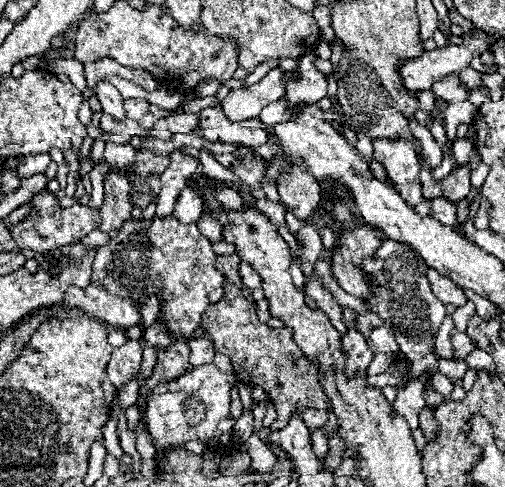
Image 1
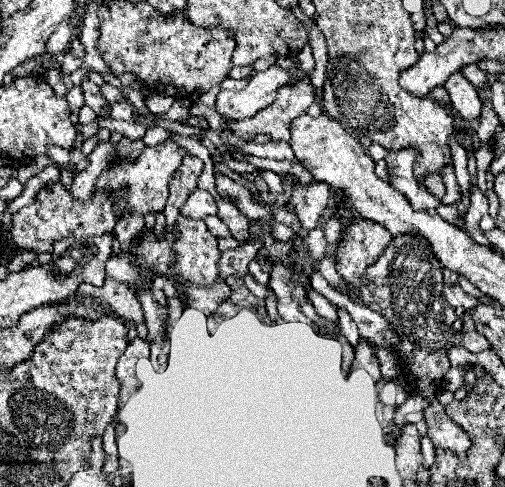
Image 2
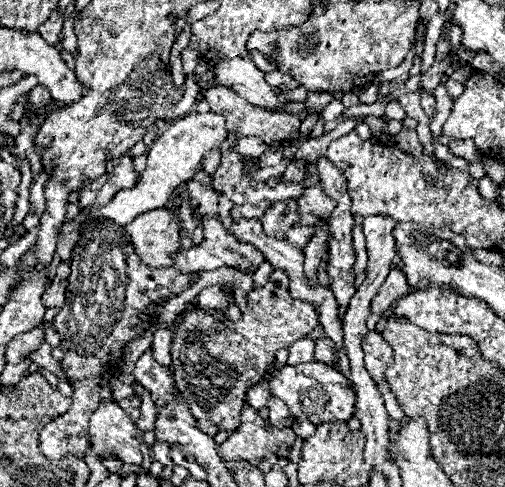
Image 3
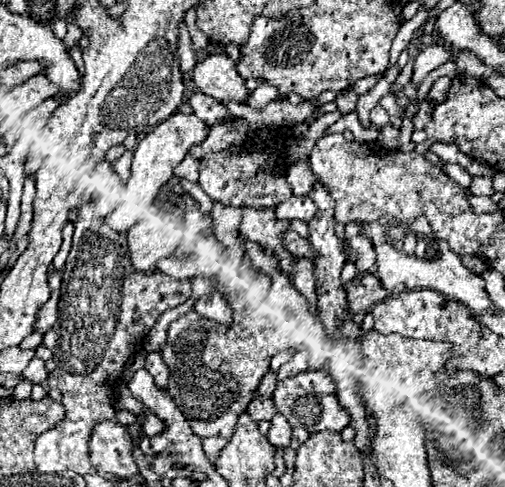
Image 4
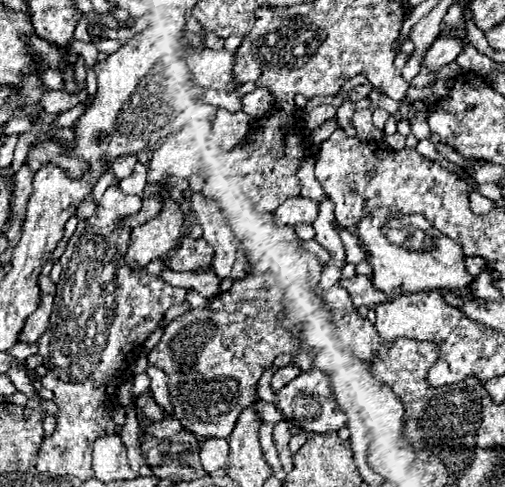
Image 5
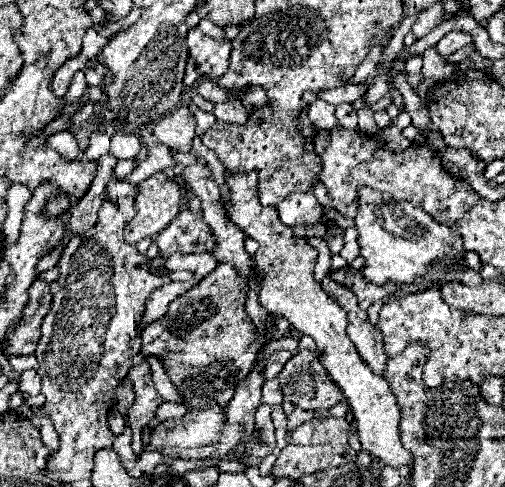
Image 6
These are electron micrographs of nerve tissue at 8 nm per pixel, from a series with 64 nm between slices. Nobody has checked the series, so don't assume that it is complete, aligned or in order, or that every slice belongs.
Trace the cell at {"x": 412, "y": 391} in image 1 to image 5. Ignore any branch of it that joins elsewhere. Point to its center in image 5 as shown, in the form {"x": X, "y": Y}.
{"x": 109, "y": 460}

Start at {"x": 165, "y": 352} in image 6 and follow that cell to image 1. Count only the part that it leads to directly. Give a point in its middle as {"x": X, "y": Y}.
{"x": 266, "y": 357}

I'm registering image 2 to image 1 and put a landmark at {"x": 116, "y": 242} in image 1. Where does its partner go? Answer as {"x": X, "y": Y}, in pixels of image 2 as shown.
{"x": 125, "y": 241}

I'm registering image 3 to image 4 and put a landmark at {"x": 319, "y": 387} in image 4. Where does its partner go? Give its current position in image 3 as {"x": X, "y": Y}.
{"x": 323, "y": 377}

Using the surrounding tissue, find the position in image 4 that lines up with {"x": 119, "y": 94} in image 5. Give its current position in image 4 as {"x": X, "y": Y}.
{"x": 109, "y": 82}

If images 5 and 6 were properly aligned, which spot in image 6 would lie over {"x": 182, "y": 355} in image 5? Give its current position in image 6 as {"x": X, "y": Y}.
{"x": 177, "y": 334}

